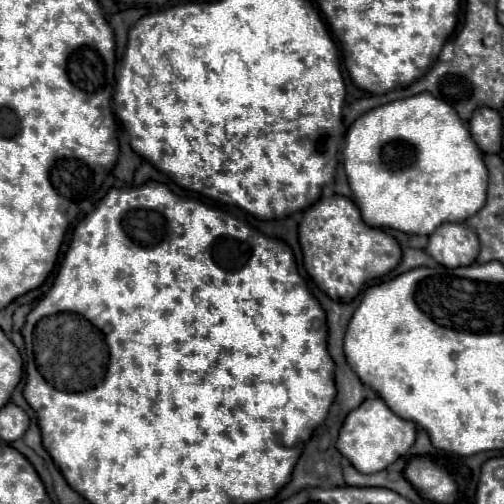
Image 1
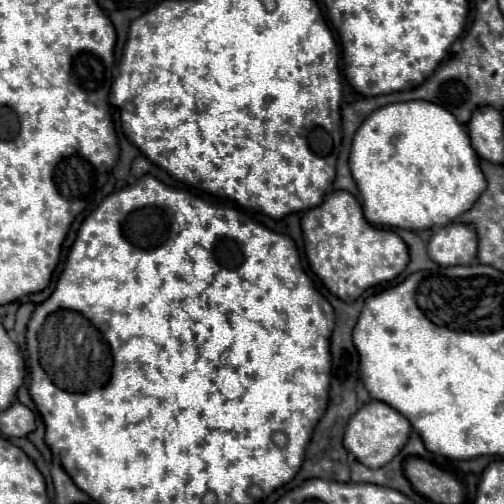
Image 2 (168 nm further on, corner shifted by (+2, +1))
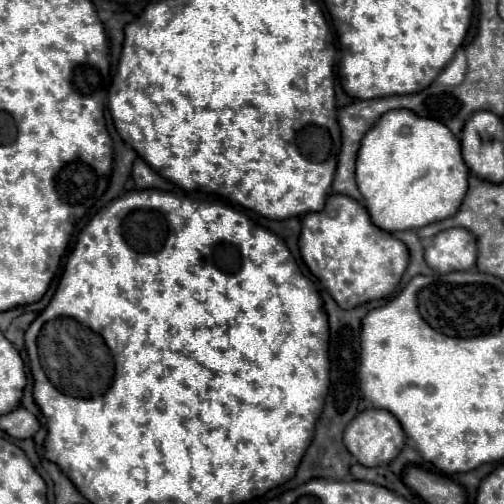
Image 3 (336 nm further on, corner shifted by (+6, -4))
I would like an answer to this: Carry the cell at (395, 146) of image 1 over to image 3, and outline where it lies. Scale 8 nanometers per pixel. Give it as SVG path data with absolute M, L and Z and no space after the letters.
M395 109L387 111L385 115L375 121L375 125L365 133L361 139L361 147L357 153L355 163L355 179L357 187L365 199L365 207L371 215L371 221L383 231L405 231L405 229L419 229L431 225L433 221L453 217L469 189L469 169L461 155L459 139L435 119L419 117L409 109Z

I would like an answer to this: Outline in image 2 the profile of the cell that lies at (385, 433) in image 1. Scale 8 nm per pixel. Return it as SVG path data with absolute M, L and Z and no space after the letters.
M369 402L361 410L357 410L355 416L351 416L345 436L343 436L343 446L367 468L381 468L387 462L393 460L393 456L399 454L399 450L405 446L409 438L411 426L409 420L403 414L397 414L389 404L385 402Z

